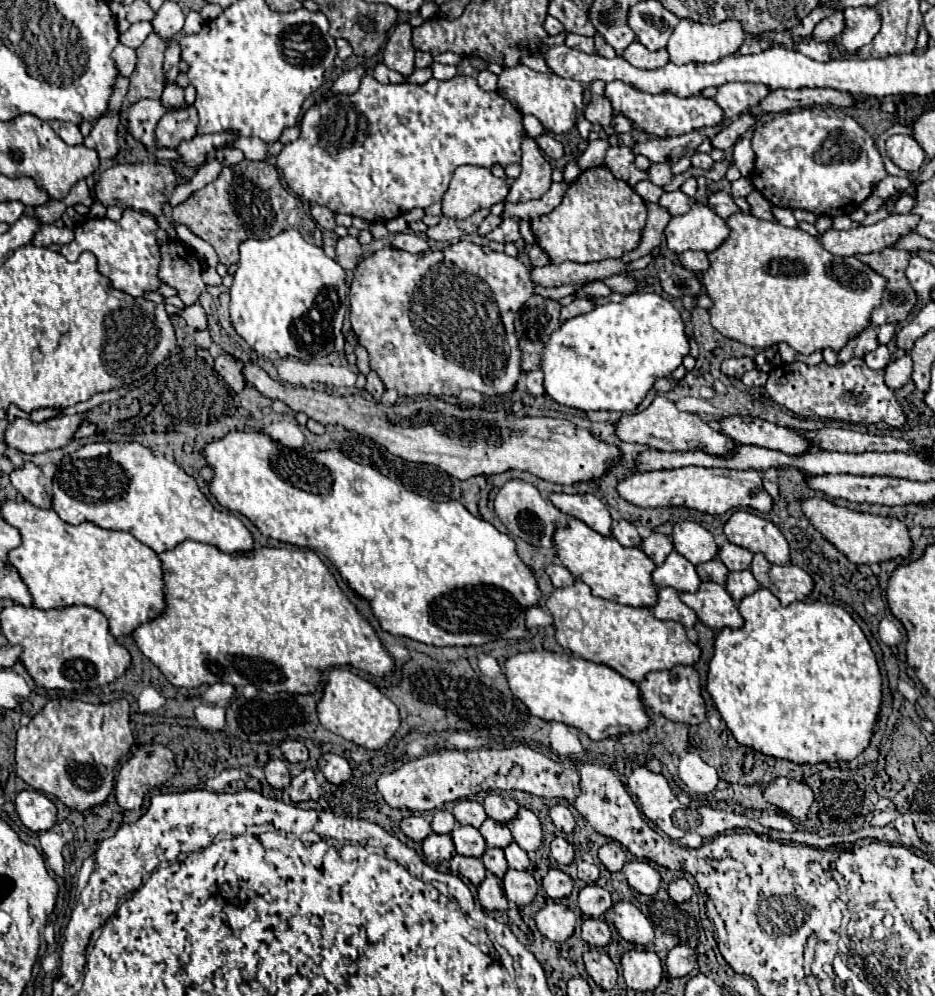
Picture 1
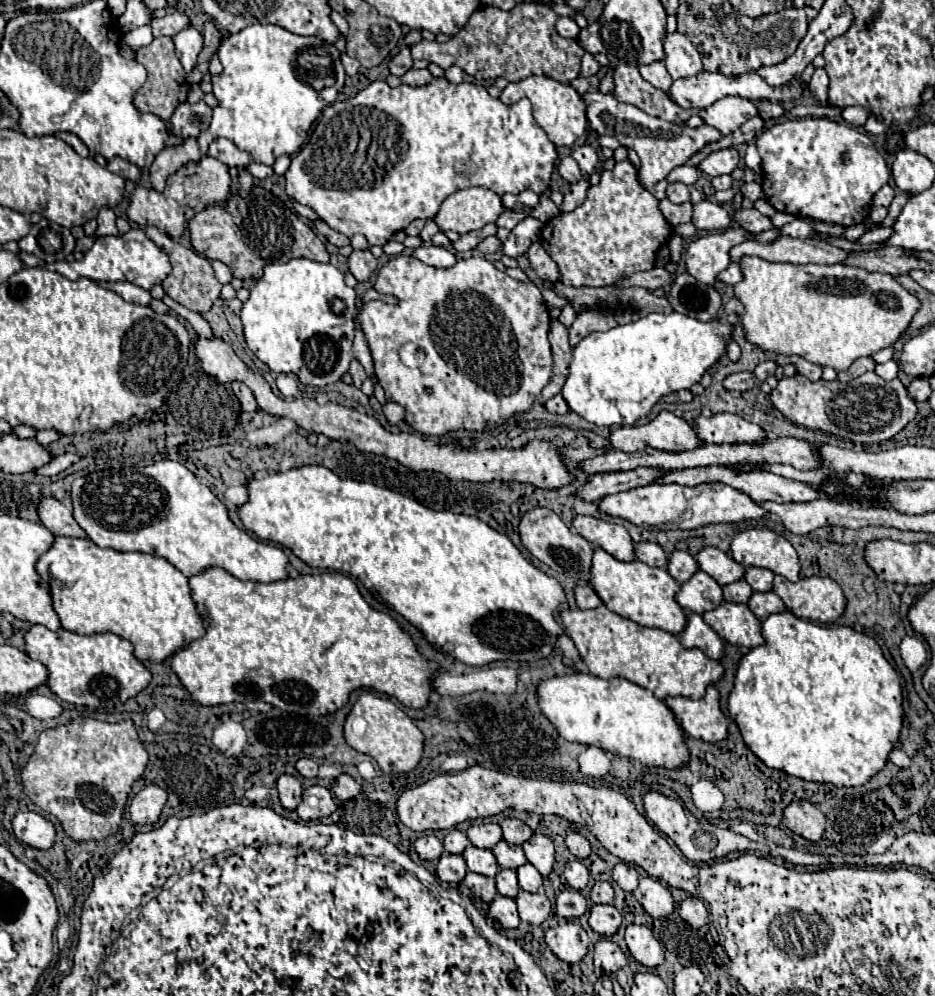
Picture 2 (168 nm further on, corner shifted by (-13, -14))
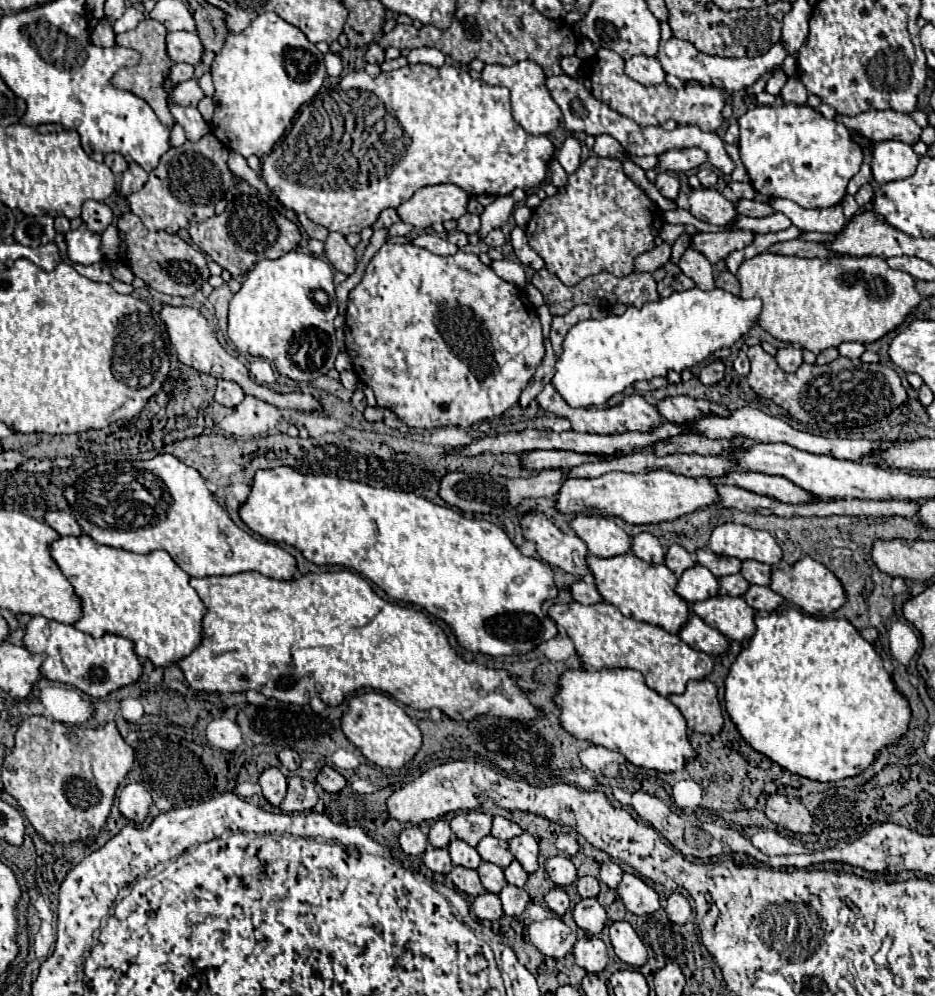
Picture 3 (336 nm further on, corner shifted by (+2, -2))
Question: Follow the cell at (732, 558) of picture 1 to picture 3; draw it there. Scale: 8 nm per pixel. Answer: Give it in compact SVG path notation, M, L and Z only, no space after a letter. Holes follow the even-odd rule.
M745 560L741 564L741 576L749 584L767 586L769 584L769 572L771 572L771 566L769 564L763 564L763 562L757 562L757 560Z

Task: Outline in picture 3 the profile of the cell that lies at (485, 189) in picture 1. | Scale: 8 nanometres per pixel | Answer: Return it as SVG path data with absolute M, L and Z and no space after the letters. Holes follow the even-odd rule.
M435 184L417 190L411 200L403 202L397 208L397 214L403 222L409 222L417 228L427 228L437 222L457 220L467 212L469 194L453 184Z

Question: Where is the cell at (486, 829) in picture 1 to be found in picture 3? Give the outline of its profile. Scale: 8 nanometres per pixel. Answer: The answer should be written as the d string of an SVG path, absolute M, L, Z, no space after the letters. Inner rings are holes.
M491 834L485 836L479 844L477 844L477 852L485 862L493 862L501 868L507 868L513 860L513 854L509 850L507 842L501 842L499 838L493 838Z

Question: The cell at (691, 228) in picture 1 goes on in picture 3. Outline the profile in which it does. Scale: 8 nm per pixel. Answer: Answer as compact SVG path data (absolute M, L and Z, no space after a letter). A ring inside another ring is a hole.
M687 246L687 250L679 258L679 268L683 270L685 276L695 280L697 288L701 288L701 290L713 290L715 288L713 266L709 264L709 260L701 252L693 250L693 246Z

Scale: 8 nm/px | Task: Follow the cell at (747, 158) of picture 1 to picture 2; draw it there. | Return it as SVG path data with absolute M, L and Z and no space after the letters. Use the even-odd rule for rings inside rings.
M754 142L748 144L744 162L746 162L746 166L748 166L750 170L760 170L760 156L758 156L758 150L756 150L756 144L754 144Z

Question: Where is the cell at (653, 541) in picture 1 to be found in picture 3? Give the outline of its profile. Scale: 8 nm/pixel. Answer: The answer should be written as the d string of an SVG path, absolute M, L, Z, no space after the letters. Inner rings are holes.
M669 546L667 554L665 554L665 562L663 562L675 576L681 576L689 566L695 564L695 556L691 556L683 546Z

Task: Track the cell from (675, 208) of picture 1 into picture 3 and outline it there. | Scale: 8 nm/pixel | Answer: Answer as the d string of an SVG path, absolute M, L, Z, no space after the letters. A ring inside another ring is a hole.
M699 188L689 194L689 212L709 224L729 224L737 218L735 206L713 188Z

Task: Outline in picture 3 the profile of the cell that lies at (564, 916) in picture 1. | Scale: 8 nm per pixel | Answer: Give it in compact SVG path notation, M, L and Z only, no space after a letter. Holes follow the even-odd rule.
M559 916L531 922L527 930L533 946L551 958L563 958L565 954L569 954L577 940L575 932Z

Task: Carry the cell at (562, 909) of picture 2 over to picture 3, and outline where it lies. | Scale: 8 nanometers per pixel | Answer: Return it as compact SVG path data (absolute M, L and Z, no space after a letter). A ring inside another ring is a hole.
M553 888L553 890L549 890L545 894L545 904L549 906L551 912L563 916L567 912L567 908L569 908L569 896L567 896L567 892L563 888Z

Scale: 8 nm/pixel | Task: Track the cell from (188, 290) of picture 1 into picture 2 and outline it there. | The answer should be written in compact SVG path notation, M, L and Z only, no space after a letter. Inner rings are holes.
M154 226L144 228L144 232L146 232L146 236L148 236L158 248L162 248L162 250L168 254L170 264L172 264L172 272L170 272L170 274L164 278L164 282L162 282L164 292L166 292L172 300L176 300L178 304L182 304L182 306L186 306L186 308L190 308L190 310L194 310L194 312L198 312L198 314L208 312L208 310L212 308L214 300L220 296L220 290L222 290L222 284L216 280L210 260L208 260L206 256L202 256L202 254L198 254L198 252L194 252L194 250L188 250L188 248L184 248L182 244L174 242L170 236L166 236L164 232L160 232L160 230L154 228Z

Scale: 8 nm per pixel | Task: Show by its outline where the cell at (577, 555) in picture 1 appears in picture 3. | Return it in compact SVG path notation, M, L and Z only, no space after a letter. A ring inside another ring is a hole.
M627 552L611 558L587 556L587 566L595 576L595 584L603 600L617 606L625 616L661 626L671 634L677 634L679 628L685 624L689 616L689 606L681 596L675 594L677 576L665 564L641 562L641 558Z

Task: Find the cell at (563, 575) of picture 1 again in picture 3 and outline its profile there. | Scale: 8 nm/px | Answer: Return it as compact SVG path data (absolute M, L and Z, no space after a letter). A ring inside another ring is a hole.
M577 580L571 584L571 596L573 596L573 600L577 600L581 604L601 602L601 594L597 592L595 584L587 584L585 580Z

